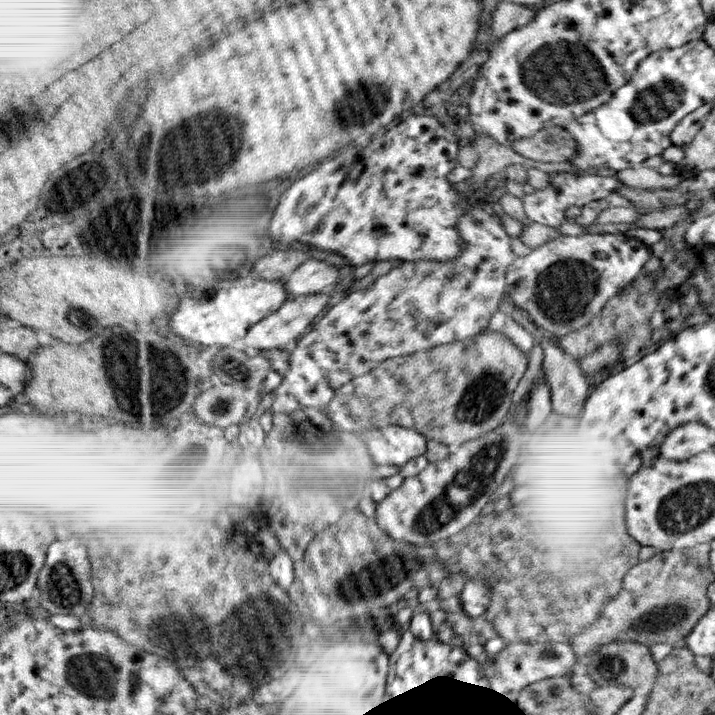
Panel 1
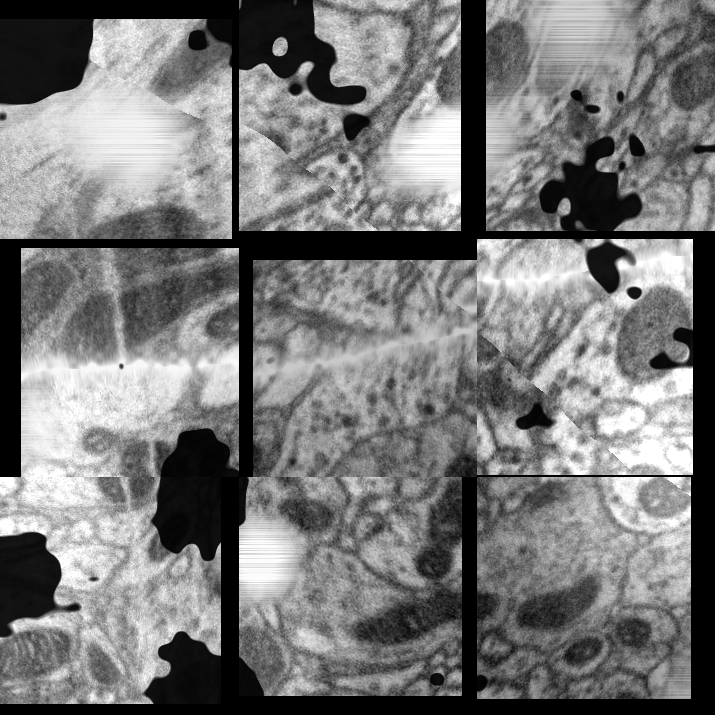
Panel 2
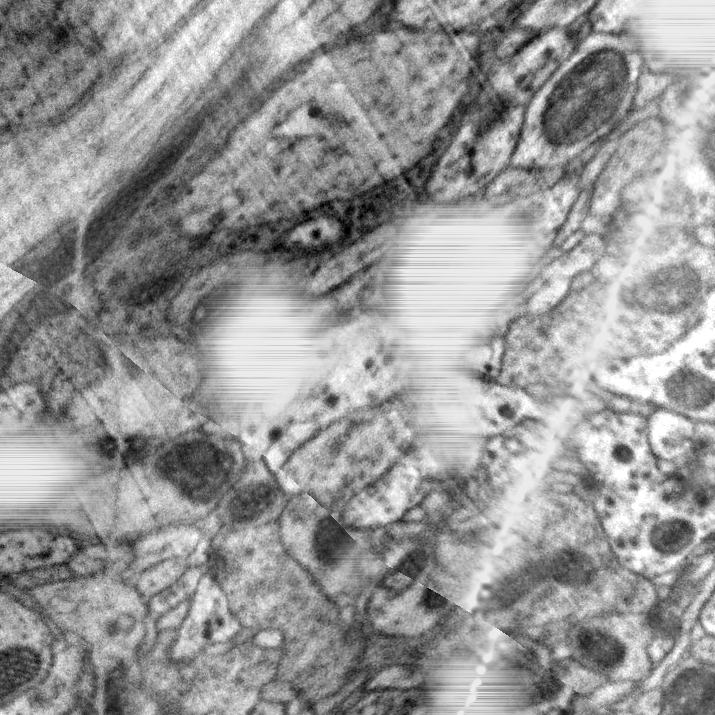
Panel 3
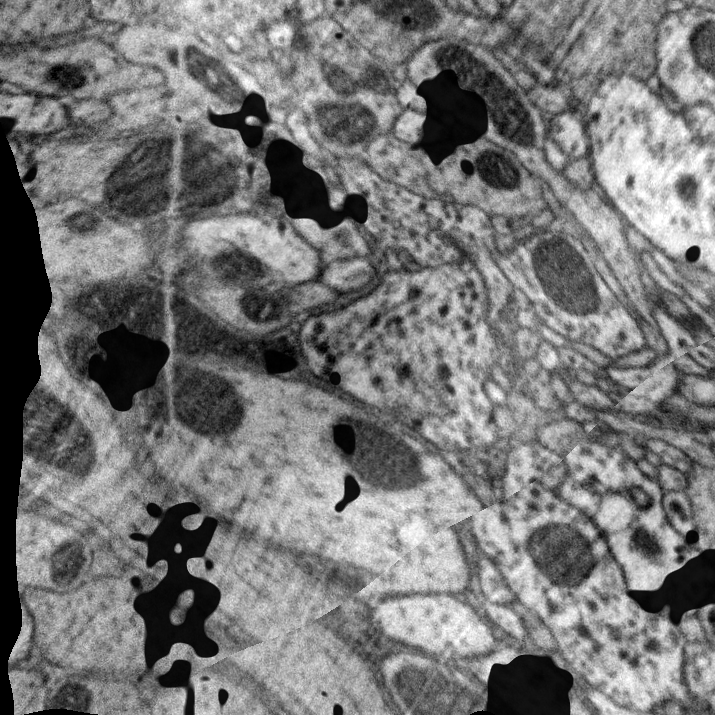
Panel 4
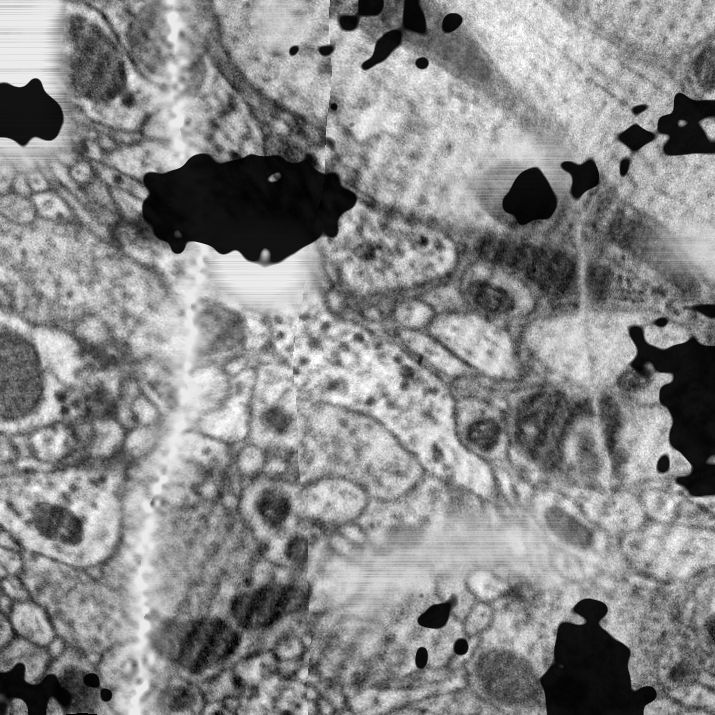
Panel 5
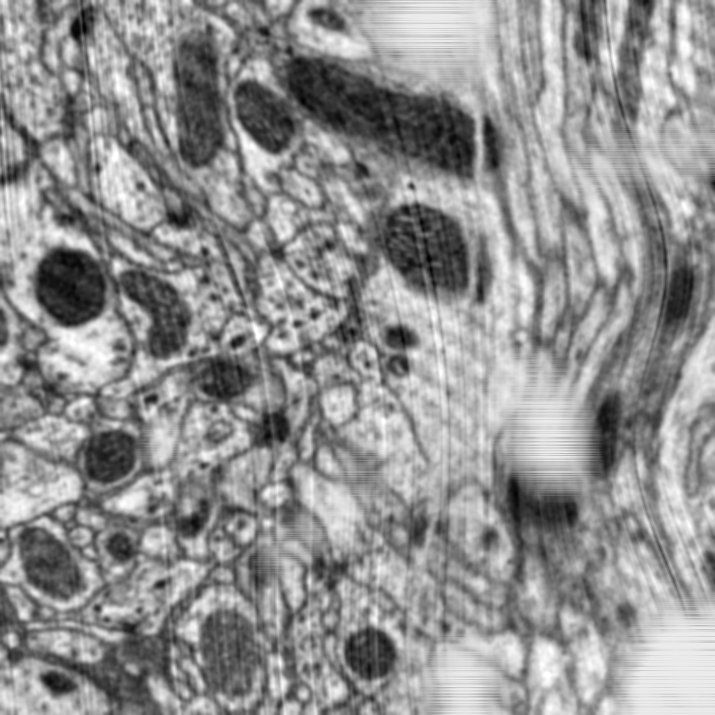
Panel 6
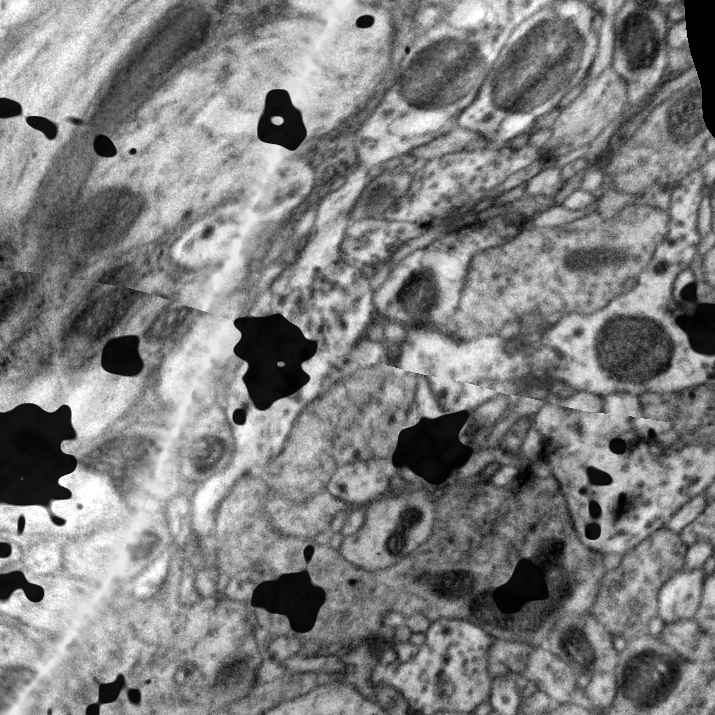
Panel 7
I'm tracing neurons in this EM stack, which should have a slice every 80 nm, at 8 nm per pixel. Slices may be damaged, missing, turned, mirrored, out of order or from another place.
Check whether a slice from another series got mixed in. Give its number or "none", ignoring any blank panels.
6

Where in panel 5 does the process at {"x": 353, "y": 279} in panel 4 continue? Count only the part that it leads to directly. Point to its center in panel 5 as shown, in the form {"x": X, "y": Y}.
{"x": 409, "y": 314}

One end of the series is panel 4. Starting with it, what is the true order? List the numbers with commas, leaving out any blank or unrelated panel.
4, 1, 2, 5, 7, 3

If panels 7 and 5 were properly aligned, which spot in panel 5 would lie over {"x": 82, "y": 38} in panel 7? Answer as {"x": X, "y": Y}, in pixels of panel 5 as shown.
{"x": 507, "y": 19}

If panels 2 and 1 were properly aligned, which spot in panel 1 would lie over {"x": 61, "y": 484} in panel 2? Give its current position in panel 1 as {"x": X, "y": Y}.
{"x": 80, "y": 383}

